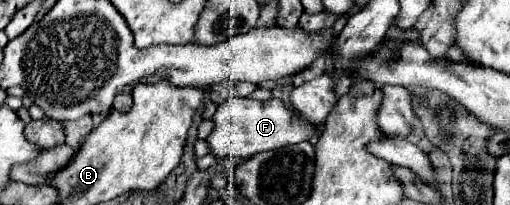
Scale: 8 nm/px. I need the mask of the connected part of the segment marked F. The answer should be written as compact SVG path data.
M229 98L225 100L217 112L213 114L213 130L207 136L209 154L217 158L249 158L257 152L283 148L287 144L299 144L303 140L309 140L317 130L311 128L297 112L291 112L291 108L283 106L281 100L265 100L257 102L251 98Z

